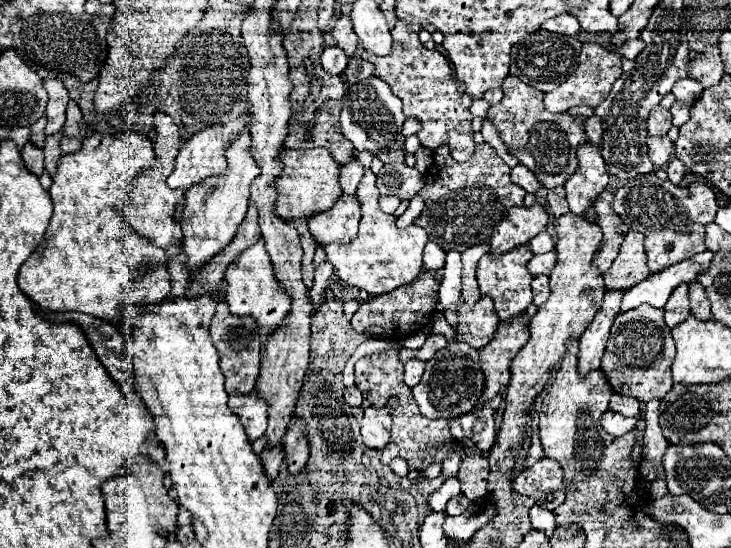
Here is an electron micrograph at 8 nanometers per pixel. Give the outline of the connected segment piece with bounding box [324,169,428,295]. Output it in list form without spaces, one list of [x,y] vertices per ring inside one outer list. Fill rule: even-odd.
[[[370,169],[364,171],[364,177],[362,177],[358,191],[356,191],[356,197],[358,197],[360,209],[362,209],[358,237],[348,245],[330,243],[324,247],[326,259],[334,265],[336,275],[344,283],[354,285],[358,289],[364,289],[370,295],[388,293],[400,285],[414,281],[418,277],[420,269],[424,267],[422,265],[422,249],[428,241],[426,231],[418,225],[410,225],[406,229],[396,227],[396,217],[386,215],[378,207],[380,193],[376,189],[376,175]]]

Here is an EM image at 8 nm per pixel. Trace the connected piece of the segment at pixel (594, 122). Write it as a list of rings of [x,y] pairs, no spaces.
[[[592,115],[586,119],[586,137],[588,141],[592,141],[592,145],[600,145],[602,143],[602,123],[600,117]]]

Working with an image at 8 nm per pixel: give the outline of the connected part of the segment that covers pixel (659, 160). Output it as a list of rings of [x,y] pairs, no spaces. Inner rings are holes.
[[[648,137],[648,157],[656,169],[666,167],[674,157],[674,143],[668,137]]]

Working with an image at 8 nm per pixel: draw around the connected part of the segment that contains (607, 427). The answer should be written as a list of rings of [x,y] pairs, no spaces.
[[[606,411],[602,415],[602,427],[604,427],[604,431],[610,433],[610,435],[614,435],[614,437],[620,437],[620,435],[626,435],[628,431],[632,431],[634,425],[636,425],[636,421],[638,419],[624,417],[624,415],[614,413],[614,411]]]

